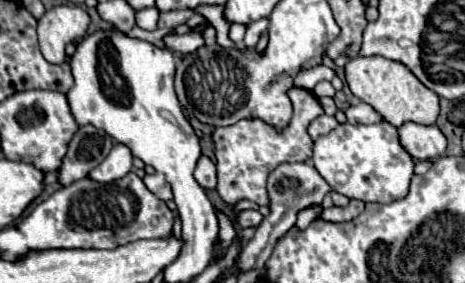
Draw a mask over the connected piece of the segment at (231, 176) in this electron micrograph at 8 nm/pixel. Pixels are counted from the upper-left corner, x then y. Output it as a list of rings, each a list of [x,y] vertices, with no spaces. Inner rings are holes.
[[[292,87],[288,91],[294,113],[288,125],[278,131],[262,119],[242,119],[228,127],[214,127],[210,139],[214,143],[214,157],[218,169],[218,193],[226,203],[236,203],[240,199],[250,199],[262,207],[268,205],[266,177],[268,173],[284,161],[308,161],[312,157],[312,139],[308,135],[308,125],[312,119],[324,113],[316,95],[308,89]]]

